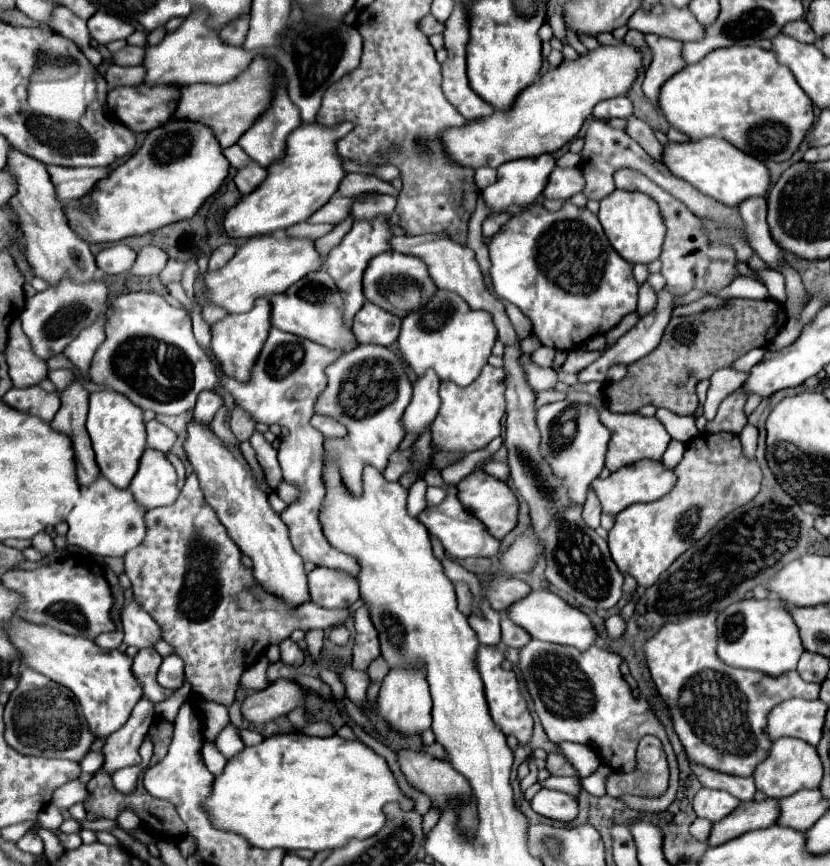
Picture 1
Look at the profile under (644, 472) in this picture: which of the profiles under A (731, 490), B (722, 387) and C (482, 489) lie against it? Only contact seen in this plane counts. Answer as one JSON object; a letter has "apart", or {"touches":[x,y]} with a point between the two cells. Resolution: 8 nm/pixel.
{"A":{"touches":[653,500]},"B":"apart","C":"apart"}

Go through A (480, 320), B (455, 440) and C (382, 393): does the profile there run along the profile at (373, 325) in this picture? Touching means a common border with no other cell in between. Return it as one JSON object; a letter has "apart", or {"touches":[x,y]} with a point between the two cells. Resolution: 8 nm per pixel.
{"A":{"touches":[399,330]},"B":"apart","C":{"touches":[374,343]}}

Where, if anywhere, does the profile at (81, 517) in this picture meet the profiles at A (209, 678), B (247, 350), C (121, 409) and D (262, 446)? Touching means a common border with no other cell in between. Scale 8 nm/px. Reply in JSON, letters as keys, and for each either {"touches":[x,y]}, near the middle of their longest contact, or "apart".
{"A":{"touches":[143,538]},"B":"apart","C":{"touches":[113,483]},"D":"apart"}

